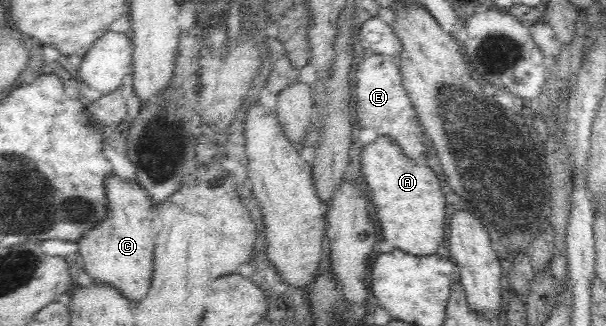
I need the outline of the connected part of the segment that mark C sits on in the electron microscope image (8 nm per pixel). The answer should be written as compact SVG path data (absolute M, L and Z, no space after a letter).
M114 172L105 176L105 199L107 199L107 212L103 220L91 230L88 230L77 240L80 248L80 257L84 264L86 273L97 282L104 282L114 286L125 298L129 300L141 300L145 298L151 282L153 272L153 231L152 231L152 210L154 204L148 192L132 178L121 178Z

